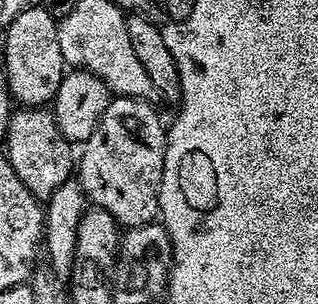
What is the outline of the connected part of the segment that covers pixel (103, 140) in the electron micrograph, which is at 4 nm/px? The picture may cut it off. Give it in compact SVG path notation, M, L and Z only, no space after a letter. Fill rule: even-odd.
M115 95L107 104L105 113L87 142L77 155L77 178L84 200L100 211L107 211L123 229L134 229L154 224L160 218L159 186L165 165L167 127L159 120L159 111L151 99L138 99L128 95Z

